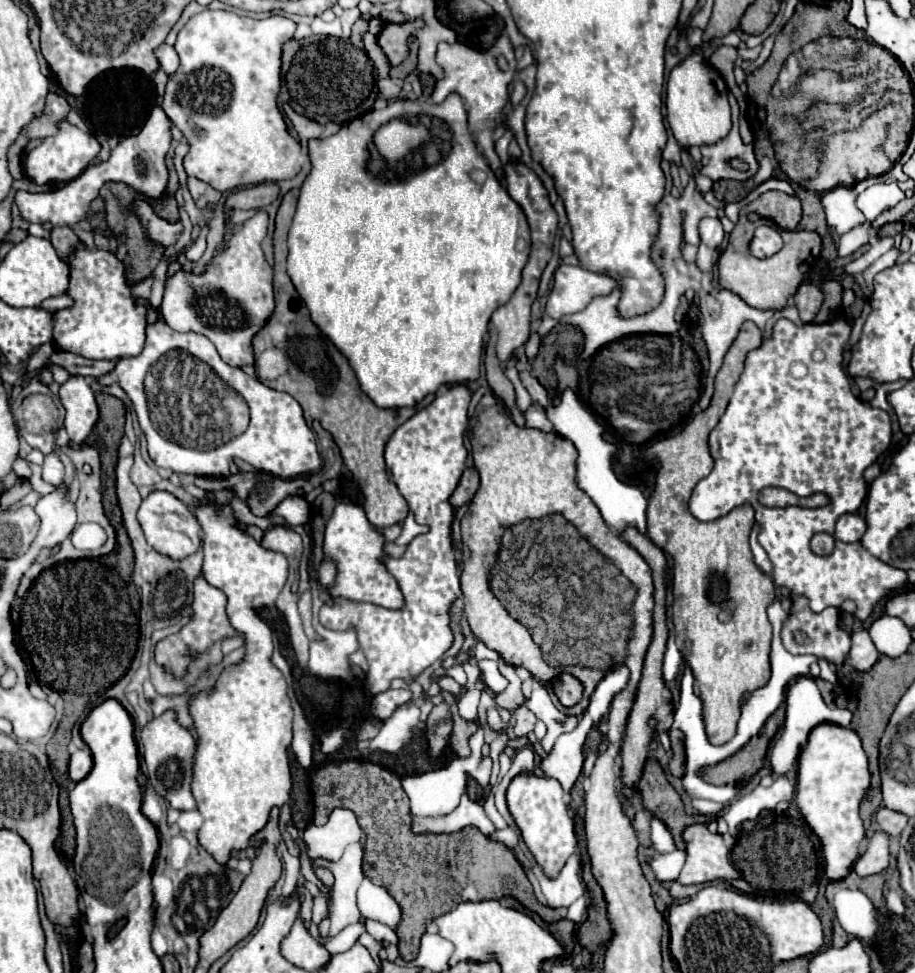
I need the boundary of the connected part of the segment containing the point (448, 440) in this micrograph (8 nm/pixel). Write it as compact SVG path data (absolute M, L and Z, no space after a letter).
M454 384L450 386L444 394L436 396L430 406L424 410L416 412L410 420L406 420L402 426L396 428L396 432L390 436L386 444L386 466L392 472L392 480L398 486L400 494L406 498L410 510L416 514L416 522L428 524L430 532L424 536L416 536L410 544L408 550L402 558L388 558L386 568L392 572L392 576L398 580L400 590L404 594L406 606L402 610L386 610L380 606L372 604L358 604L358 602L348 602L334 598L334 606L322 606L320 610L320 622L326 628L332 630L344 630L344 628L356 628L360 650L364 650L367 667L362 667L364 674L365 688L371 694L376 696L380 692L386 692L390 688L392 678L412 678L420 674L424 668L428 668L432 662L436 662L450 646L452 646L452 632L448 626L448 608L452 602L460 596L460 584L456 576L456 558L452 550L452 540L450 540L450 524L454 518L454 508L448 502L450 494L454 492L464 468L466 468L466 456L468 450L464 446L464 434L468 428L468 404L472 400L472 392L466 384Z

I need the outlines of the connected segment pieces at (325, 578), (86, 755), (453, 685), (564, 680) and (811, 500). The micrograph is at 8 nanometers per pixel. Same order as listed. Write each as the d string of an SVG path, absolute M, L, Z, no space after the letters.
M324 560L324 562L322 562L322 566L320 566L320 582L322 582L322 586L324 586L324 588L328 588L328 586L334 582L334 574L336 574L334 564Z
M86 744L84 750L76 750L70 756L70 764L68 764L68 776L74 782L80 782L88 772L92 770L92 754Z
M440 676L440 678L438 678L438 686L440 686L442 690L450 692L452 696L456 696L456 694L460 692L460 684L458 684L454 678L450 678L450 676Z
M562 674L562 676L558 676L554 680L554 692L556 692L556 696L560 698L560 702L564 706L572 706L582 696L582 684L574 676Z
M814 494L814 496L804 496L800 498L800 506L806 508L818 508L818 506L826 506L830 502L830 498L826 494Z

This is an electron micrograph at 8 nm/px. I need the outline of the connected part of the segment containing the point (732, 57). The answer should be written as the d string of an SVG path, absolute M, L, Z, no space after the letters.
M720 46L712 56L710 56L710 64L720 72L720 76L730 82L728 86L734 86L734 62L736 62L738 54L736 48L732 46Z

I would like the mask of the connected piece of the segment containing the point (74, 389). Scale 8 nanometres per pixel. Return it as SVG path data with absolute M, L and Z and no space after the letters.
M68 376L68 380L60 384L58 398L66 408L64 428L70 440L74 444L82 444L98 420L94 390L82 376Z

